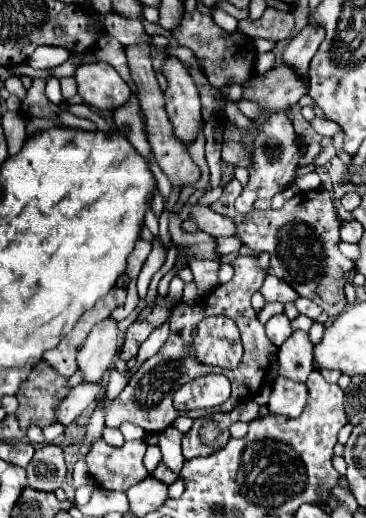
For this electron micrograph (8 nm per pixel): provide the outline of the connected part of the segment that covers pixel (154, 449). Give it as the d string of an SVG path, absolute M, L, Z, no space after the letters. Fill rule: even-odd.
M149 444L147 446L147 454L145 454L145 468L153 472L159 462L161 462L161 450L159 450L159 446Z

